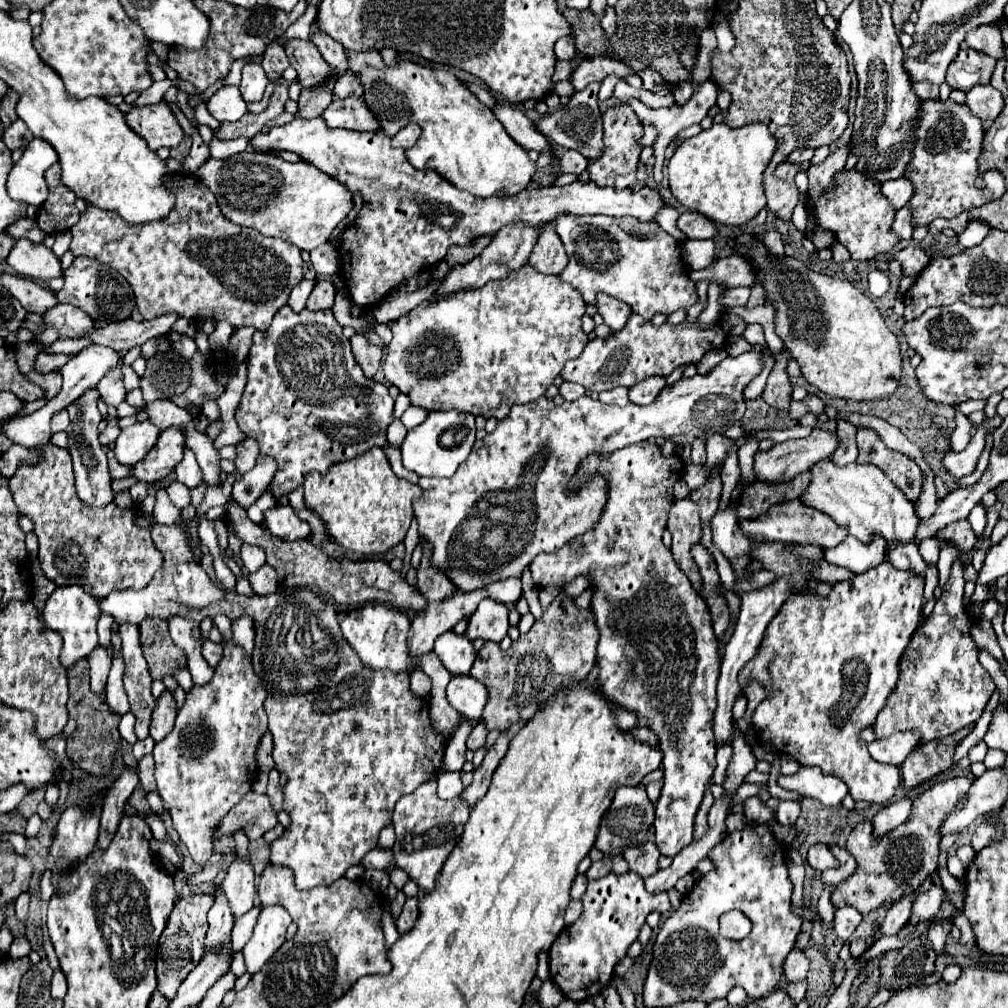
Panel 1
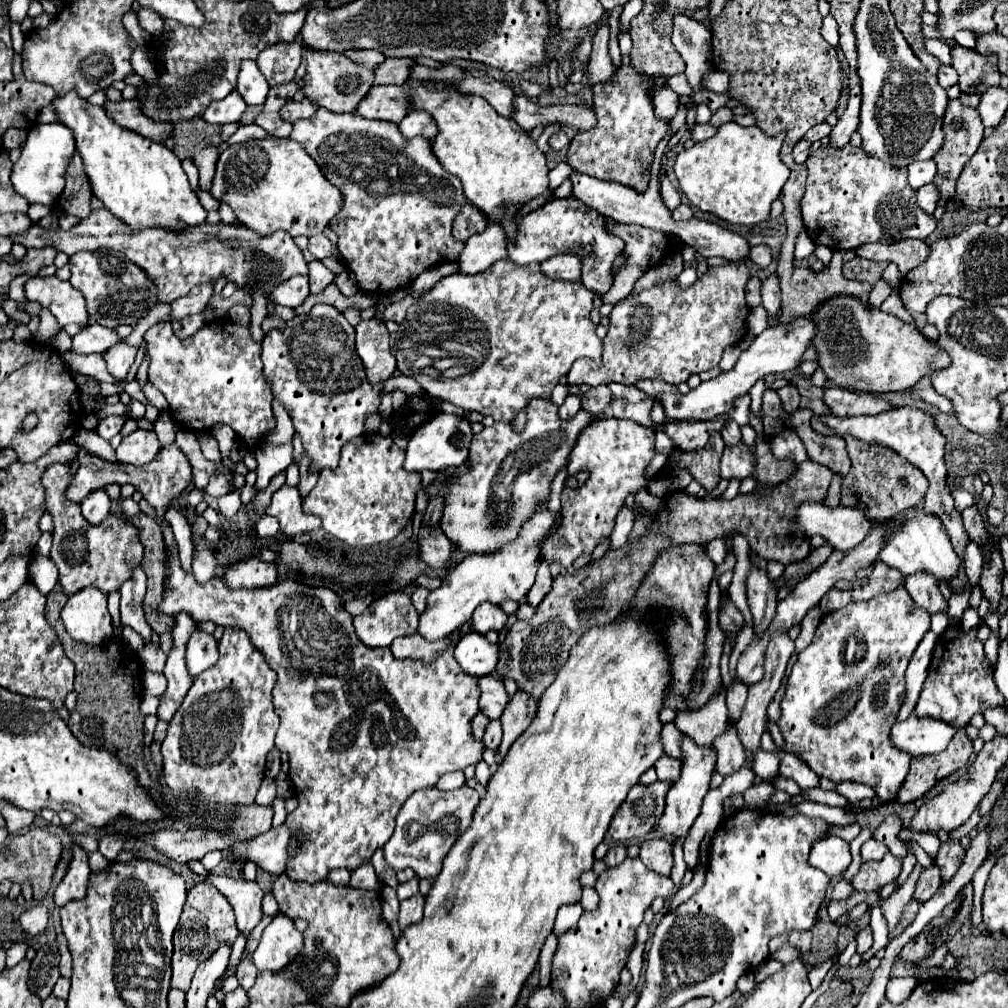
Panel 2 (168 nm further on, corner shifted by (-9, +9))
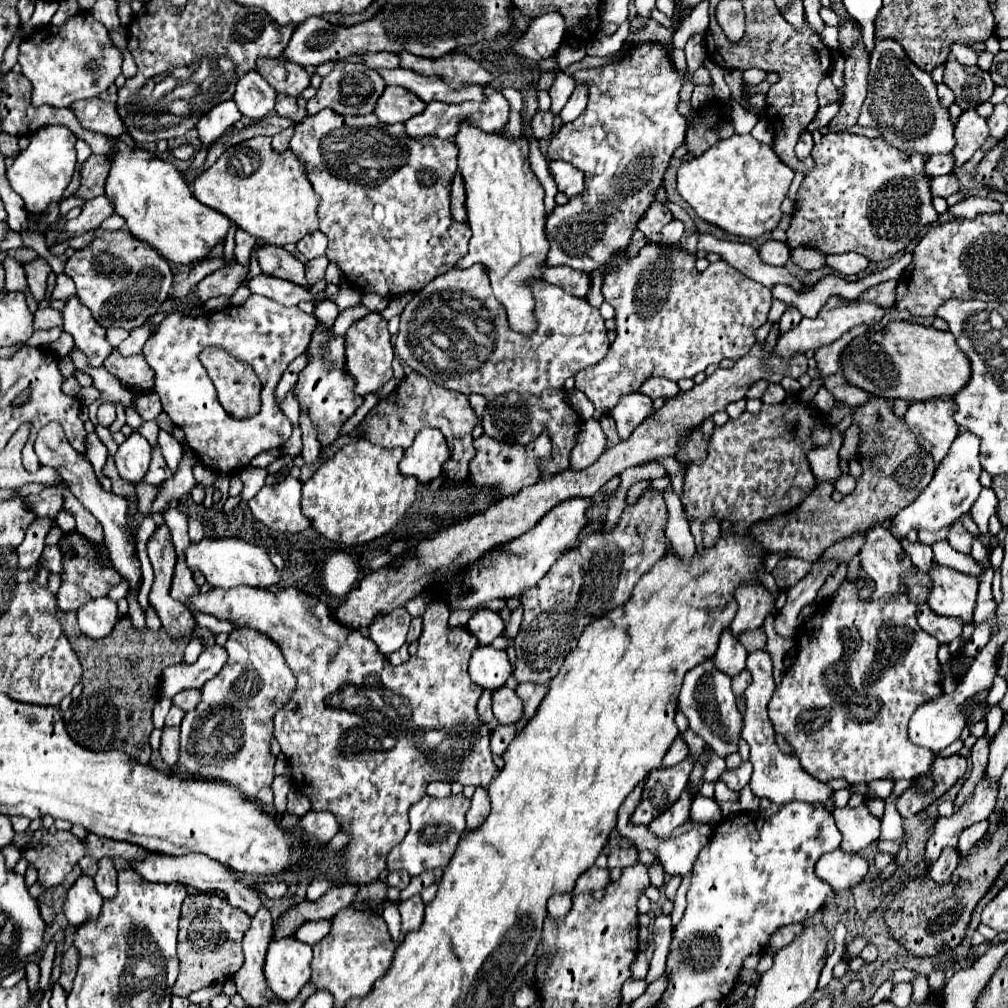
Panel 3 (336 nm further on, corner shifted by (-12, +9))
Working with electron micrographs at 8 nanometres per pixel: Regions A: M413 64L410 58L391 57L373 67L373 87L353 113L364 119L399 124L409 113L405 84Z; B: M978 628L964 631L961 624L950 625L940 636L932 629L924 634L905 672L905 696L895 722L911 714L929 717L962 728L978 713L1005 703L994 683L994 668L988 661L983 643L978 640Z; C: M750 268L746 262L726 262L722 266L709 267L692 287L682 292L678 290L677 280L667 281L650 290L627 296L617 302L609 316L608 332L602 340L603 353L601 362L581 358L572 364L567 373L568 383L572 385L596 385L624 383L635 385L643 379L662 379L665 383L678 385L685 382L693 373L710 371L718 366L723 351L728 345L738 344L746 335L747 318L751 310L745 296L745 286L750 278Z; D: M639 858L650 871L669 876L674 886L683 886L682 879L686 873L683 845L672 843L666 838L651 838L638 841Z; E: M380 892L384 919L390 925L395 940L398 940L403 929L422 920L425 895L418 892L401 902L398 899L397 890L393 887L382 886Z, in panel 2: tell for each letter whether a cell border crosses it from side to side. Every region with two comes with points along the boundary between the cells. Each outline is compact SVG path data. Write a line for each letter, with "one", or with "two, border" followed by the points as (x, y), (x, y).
A: two, border (373, 85), (396, 84), (404, 86)
B: two, border (938, 636), (932, 649), (927, 675), (912, 709), (913, 713)
C: one
D: two, border (673, 843), (673, 863), (669, 876)
E: two, border (401, 902), (397, 918), (397, 925), (401, 931)

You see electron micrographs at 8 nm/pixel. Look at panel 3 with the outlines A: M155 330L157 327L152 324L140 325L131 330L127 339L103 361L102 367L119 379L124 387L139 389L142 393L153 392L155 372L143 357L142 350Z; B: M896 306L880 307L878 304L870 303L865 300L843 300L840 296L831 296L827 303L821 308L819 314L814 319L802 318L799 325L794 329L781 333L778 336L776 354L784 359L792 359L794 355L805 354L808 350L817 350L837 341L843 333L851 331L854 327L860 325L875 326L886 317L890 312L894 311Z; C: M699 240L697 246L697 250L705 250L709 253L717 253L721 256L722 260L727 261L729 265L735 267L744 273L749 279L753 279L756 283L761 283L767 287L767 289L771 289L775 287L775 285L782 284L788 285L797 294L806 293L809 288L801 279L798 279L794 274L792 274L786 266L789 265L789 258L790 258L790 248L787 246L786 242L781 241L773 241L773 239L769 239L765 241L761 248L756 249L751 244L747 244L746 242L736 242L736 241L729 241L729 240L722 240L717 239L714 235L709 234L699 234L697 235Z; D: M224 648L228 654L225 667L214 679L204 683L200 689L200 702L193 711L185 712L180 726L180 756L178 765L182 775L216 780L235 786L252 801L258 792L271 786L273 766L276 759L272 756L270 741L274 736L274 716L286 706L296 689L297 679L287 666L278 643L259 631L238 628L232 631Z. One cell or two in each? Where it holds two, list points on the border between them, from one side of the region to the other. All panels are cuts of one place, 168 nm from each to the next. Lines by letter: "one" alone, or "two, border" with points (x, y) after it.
A: two, border (116, 350), (125, 356), (141, 354)
B: one
C: two, border (758, 250), (758, 255), (765, 262), (785, 266)
D: one

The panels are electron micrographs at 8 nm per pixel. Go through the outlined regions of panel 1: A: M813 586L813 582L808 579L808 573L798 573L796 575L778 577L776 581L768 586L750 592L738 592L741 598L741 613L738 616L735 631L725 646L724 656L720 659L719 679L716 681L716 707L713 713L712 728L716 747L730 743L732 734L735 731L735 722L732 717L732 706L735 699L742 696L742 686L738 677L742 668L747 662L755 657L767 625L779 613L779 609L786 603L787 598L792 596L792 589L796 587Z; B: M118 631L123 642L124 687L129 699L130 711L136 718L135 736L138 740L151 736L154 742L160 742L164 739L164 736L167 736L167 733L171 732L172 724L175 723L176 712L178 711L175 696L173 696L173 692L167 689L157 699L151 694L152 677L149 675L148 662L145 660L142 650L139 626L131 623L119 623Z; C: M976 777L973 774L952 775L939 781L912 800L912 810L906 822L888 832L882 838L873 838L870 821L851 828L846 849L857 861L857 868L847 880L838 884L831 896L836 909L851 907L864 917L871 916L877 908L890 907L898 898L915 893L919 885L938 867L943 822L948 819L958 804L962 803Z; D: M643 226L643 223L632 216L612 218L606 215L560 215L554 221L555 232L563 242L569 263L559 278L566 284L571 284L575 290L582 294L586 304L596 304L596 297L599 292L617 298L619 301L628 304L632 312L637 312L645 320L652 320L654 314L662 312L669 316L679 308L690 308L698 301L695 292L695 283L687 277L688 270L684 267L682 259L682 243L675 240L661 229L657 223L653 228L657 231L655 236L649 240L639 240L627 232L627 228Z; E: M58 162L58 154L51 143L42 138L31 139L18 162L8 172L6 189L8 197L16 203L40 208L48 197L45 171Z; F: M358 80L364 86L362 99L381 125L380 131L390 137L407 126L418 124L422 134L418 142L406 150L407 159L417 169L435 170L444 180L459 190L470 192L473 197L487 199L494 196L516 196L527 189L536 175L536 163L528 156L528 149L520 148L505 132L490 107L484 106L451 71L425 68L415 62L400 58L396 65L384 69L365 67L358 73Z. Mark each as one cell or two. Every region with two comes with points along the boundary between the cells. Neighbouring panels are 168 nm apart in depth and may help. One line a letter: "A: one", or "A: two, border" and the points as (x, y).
A: one
B: two, border (156, 699), (150, 714), (148, 726), (148, 733), (150, 735)
C: one
D: one
E: one
F: one

